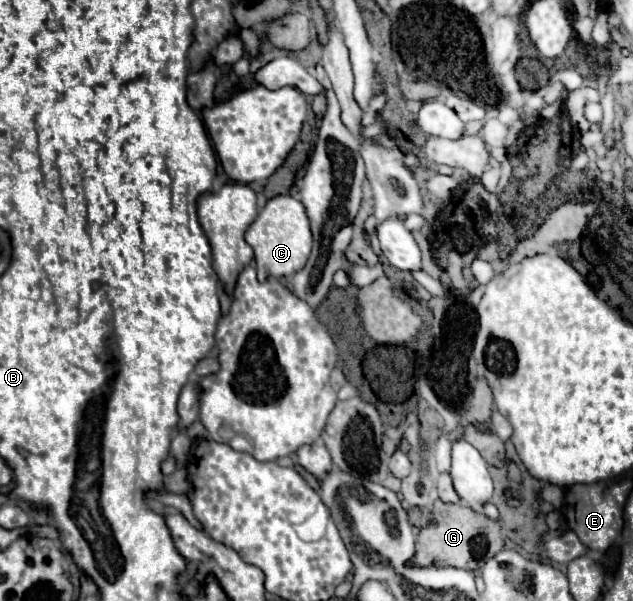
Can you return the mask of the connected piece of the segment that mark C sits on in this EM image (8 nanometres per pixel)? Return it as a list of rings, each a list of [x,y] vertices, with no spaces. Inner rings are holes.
[[[292,195],[272,197],[246,229],[246,243],[254,249],[256,271],[262,279],[266,279],[268,275],[276,279],[292,277],[306,265],[312,249],[312,231],[304,205]]]

